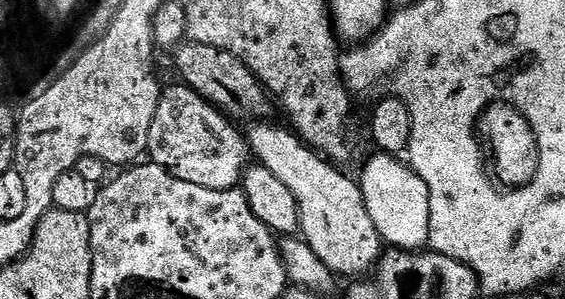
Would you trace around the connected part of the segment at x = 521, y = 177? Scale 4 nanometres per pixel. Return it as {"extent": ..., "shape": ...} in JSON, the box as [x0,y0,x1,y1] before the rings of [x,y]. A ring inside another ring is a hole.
{"extent":[469,103,541,193],"shape":[[[494,103],[482,113],[481,120],[469,132],[470,139],[478,137],[487,154],[481,173],[485,175],[488,189],[506,193],[535,187],[537,176],[541,174],[541,160],[537,158],[539,139],[535,139],[535,131],[531,131],[526,117],[521,116],[512,105]]]}

